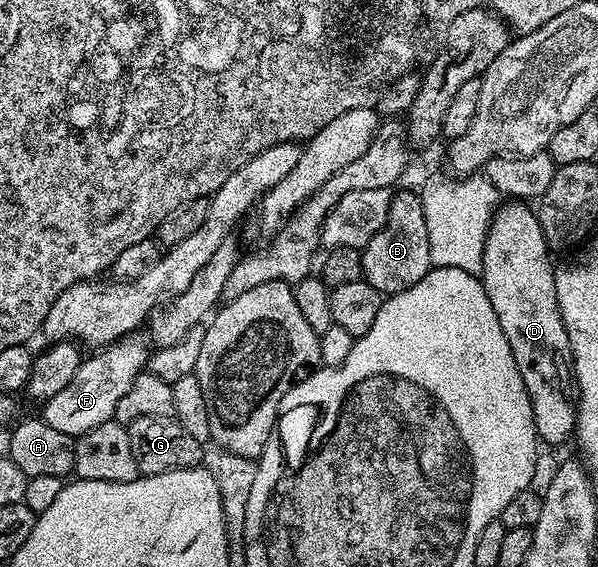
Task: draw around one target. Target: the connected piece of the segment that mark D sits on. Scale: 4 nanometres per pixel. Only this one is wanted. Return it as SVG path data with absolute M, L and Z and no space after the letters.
M507 200L496 209L487 230L481 281L497 320L501 320L505 340L513 348L521 380L525 380L538 441L559 446L575 433L577 402L567 395L573 390L571 349L557 304L552 255L541 232L538 213L527 206L530 205L523 200Z

